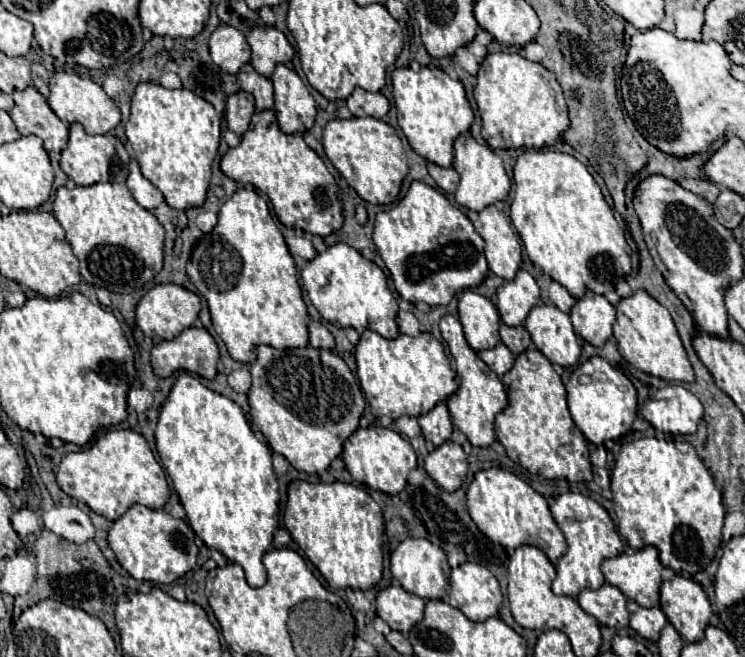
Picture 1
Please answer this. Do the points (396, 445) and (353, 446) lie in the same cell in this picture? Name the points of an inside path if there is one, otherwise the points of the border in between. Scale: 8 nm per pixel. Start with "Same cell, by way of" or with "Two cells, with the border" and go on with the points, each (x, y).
Same cell, by way of (396, 444)

